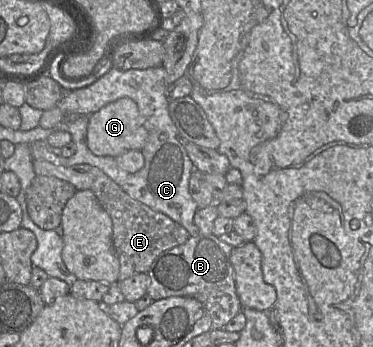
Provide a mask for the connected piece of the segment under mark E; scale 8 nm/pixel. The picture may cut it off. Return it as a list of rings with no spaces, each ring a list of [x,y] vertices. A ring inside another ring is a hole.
[[[36,159],[33,161],[33,167],[36,176],[54,176],[71,183],[76,190],[90,190],[94,193],[99,204],[112,220],[113,246],[120,263],[119,282],[136,273],[147,273],[160,254],[184,244],[190,237],[182,225],[131,198],[117,183],[95,166],[89,164],[61,166]]]

